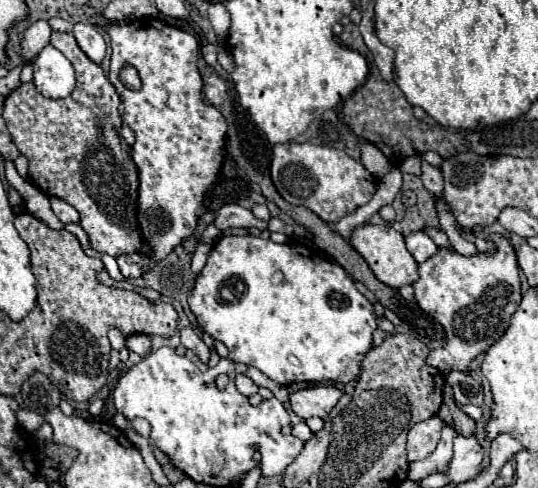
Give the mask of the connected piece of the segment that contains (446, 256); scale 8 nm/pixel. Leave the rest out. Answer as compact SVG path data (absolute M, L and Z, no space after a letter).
M493 234L489 240L497 244L495 254L465 258L455 250L439 248L435 256L419 264L419 280L413 284L417 304L443 326L447 340L443 350L430 351L426 362L441 372L467 372L469 362L487 352L487 348L505 334L509 320L521 302L519 266L511 242L497 234Z

